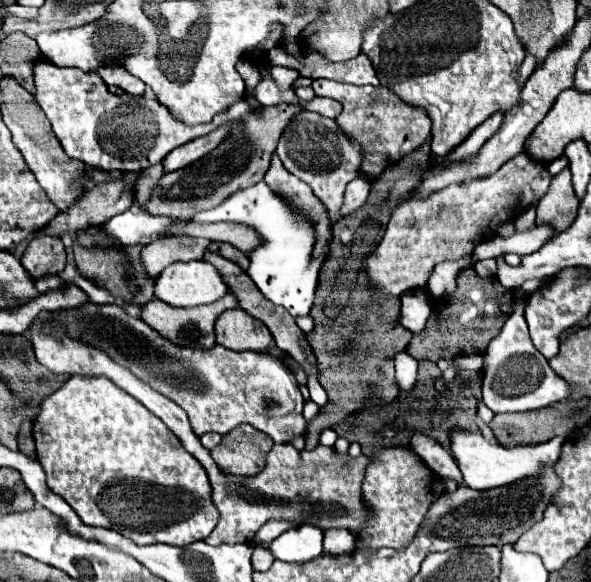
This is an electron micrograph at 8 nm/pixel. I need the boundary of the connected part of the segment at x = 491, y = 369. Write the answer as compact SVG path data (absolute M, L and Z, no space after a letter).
M552 277L548 279L530 279L524 281L520 287L522 299L516 305L510 319L504 323L498 337L494 337L484 351L484 383L482 383L482 401L488 409L494 413L516 413L516 411L532 411L540 409L558 401L564 401L570 397L570 387L566 381L552 371L546 357L536 351L536 347L530 341L528 325L524 319L526 309L526 297L530 293L536 293L538 289L546 287Z

